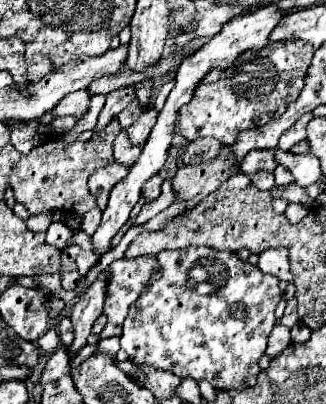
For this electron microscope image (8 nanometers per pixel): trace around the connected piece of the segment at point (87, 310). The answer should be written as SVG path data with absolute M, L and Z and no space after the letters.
M107 270L99 272L99 276L93 280L89 290L79 298L79 302L75 304L75 308L71 312L71 322L73 322L73 330L75 330L75 340L69 348L71 356L75 356L87 344L87 336L91 334L91 326L103 314L107 280L109 280L109 272Z

